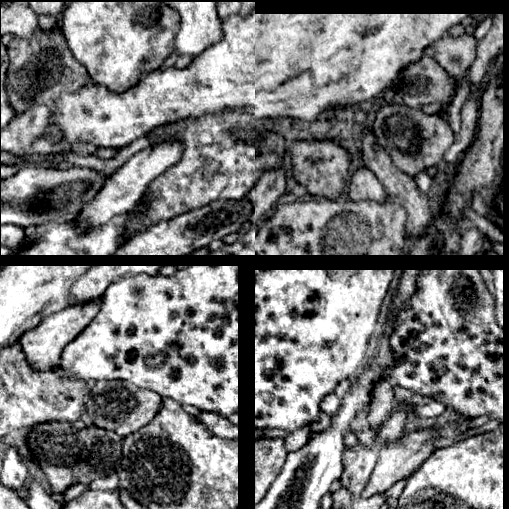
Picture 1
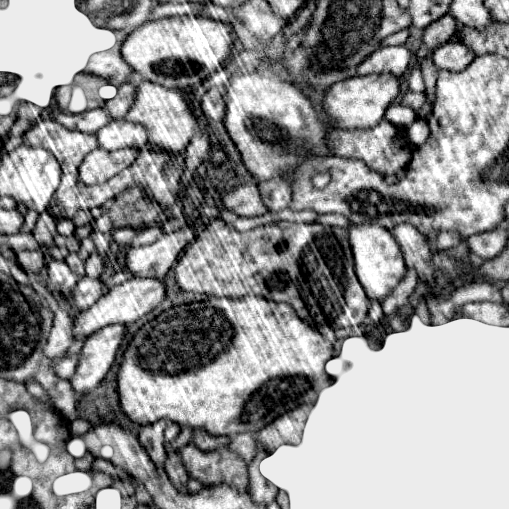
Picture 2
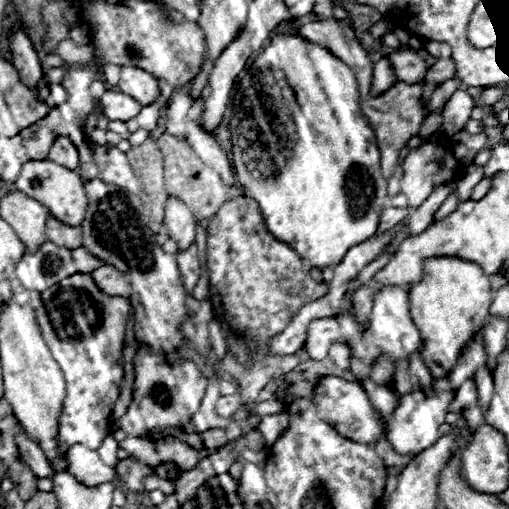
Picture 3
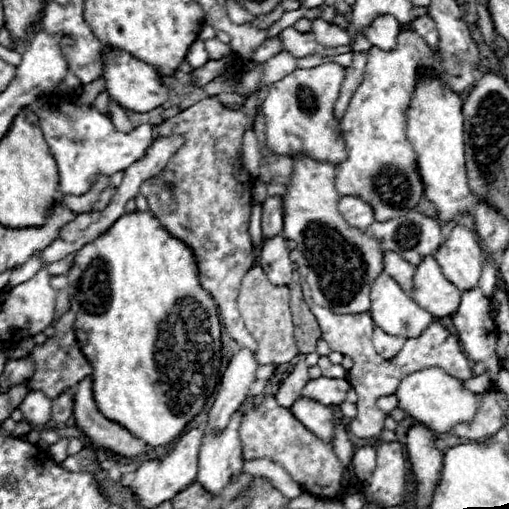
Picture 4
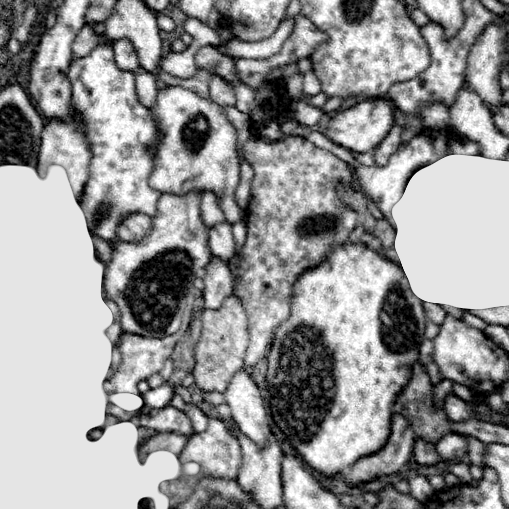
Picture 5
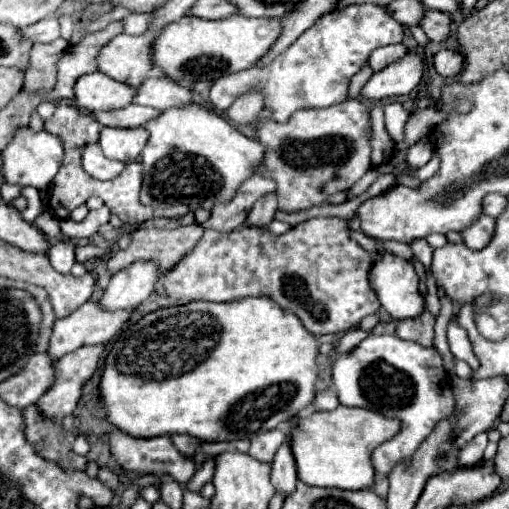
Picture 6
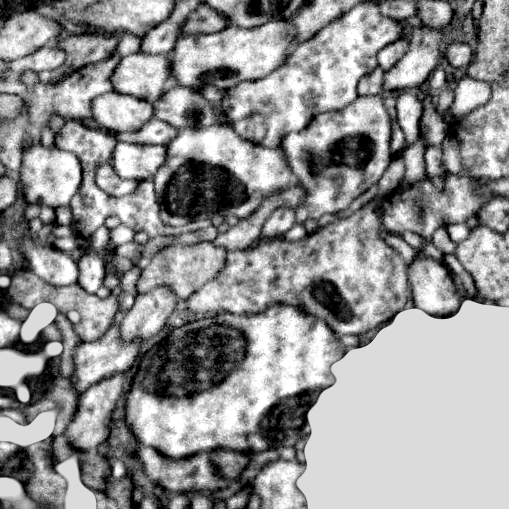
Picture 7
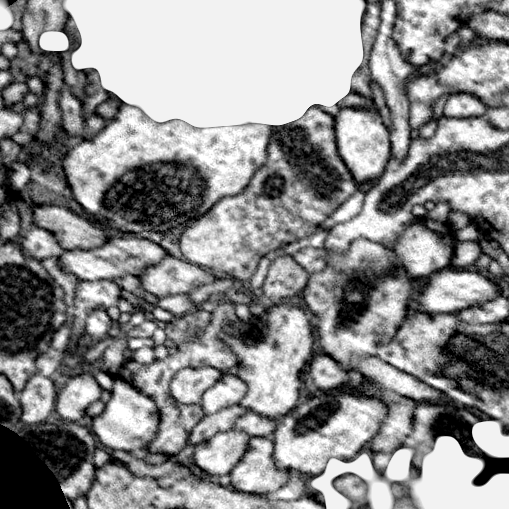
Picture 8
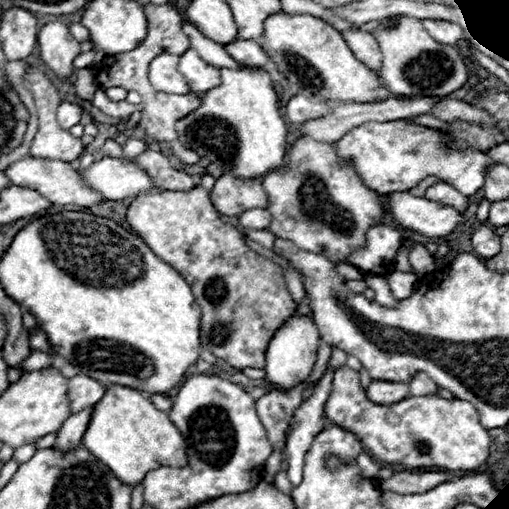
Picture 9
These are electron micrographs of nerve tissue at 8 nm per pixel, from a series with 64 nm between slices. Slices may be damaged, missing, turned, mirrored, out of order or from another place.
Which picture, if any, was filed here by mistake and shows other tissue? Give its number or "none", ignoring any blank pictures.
1

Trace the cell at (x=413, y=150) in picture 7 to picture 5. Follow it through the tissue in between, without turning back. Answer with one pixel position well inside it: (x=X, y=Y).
(x=246, y=102)

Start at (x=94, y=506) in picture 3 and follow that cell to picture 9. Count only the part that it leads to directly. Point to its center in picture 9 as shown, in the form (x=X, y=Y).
(x=411, y=212)

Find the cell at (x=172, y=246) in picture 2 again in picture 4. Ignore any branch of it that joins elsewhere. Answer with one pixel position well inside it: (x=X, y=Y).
(x=240, y=372)

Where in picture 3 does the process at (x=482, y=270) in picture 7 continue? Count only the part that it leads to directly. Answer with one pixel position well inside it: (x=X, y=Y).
(x=324, y=484)

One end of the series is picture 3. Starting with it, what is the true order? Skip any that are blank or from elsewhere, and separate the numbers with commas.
3, 4, 5, 7, 6, 9, 8, 2

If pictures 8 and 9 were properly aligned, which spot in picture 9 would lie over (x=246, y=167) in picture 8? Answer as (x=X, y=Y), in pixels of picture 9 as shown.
(x=183, y=298)

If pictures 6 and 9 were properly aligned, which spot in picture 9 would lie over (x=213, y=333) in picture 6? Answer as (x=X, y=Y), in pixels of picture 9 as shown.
(x=128, y=272)

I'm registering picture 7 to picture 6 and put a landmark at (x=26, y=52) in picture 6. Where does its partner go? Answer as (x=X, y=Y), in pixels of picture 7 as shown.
(x=34, y=78)

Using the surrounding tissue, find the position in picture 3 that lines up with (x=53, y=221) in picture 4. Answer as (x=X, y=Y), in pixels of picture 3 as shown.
(x=405, y=256)

